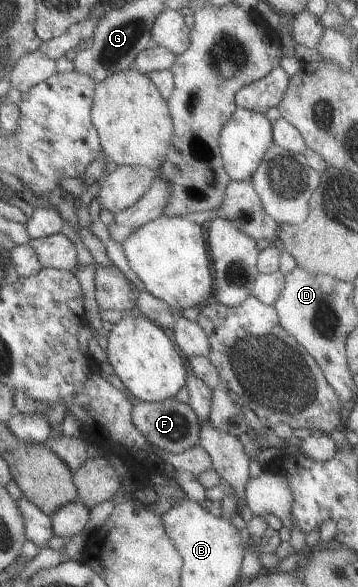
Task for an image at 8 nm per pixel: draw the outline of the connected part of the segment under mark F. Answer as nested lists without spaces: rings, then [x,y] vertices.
[[[174,397],[158,402],[139,400],[132,405],[130,416],[134,428],[146,439],[146,443],[161,447],[166,452],[181,453],[198,443],[200,427],[195,413],[187,404]]]

